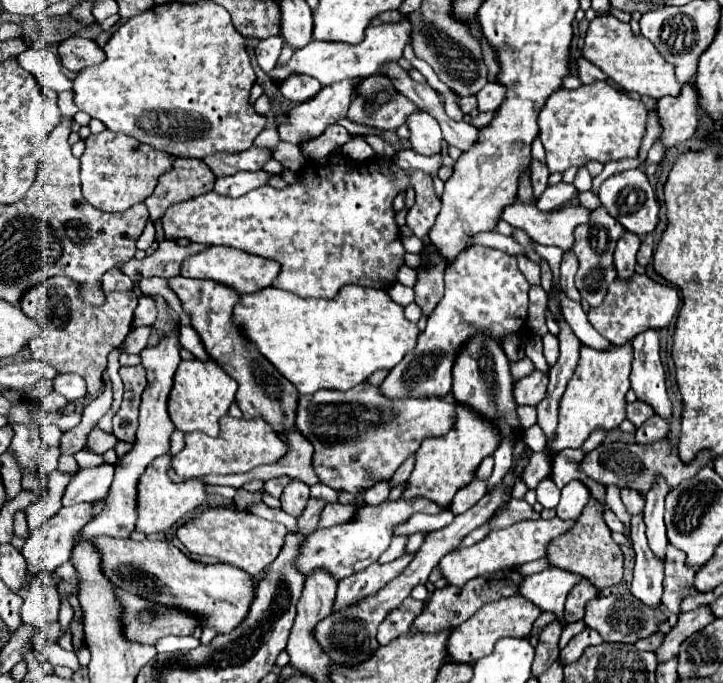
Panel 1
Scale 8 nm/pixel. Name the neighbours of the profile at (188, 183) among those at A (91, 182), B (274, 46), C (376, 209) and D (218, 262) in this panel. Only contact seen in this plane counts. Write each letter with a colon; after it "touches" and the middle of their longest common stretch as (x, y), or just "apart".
A: touches (159, 178)
B: apart
C: touches (182, 201)
D: apart

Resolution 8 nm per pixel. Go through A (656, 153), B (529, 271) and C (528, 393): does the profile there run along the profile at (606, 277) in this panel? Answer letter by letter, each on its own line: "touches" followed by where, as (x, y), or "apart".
A: apart
B: apart
C: apart

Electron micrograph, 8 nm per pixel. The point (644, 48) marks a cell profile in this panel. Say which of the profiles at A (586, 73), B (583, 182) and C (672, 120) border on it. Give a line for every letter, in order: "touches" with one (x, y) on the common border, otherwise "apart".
A: touches (597, 66)
B: apart
C: touches (670, 95)

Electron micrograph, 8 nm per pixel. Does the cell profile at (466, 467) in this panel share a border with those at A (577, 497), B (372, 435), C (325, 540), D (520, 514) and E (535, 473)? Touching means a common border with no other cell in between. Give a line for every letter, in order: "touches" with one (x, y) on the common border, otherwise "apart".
A: apart
B: touches (440, 435)
C: touches (425, 499)
D: apart
E: apart

